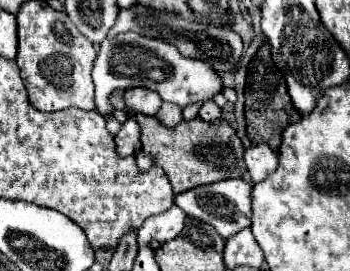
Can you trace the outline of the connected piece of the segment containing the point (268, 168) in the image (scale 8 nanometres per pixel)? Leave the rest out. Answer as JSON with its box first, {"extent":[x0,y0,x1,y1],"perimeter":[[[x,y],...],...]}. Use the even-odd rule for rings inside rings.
{"extent":[245,143,279,183],"perimeter":[[[261,143],[245,151],[245,163],[247,163],[247,171],[251,179],[257,183],[257,181],[263,181],[267,175],[271,175],[277,169],[279,157],[269,145]]]}

